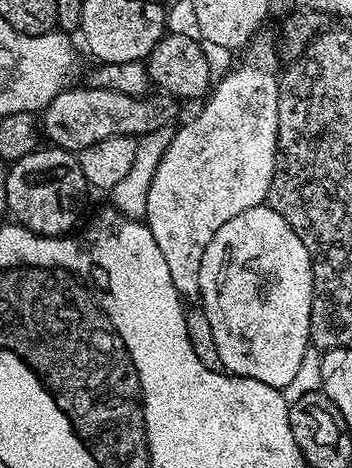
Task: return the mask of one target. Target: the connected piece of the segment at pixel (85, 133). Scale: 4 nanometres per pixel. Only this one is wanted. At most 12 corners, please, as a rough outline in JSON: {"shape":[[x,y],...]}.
{"shape":[[67,87],[40,113],[51,145],[161,132],[170,94]]}

